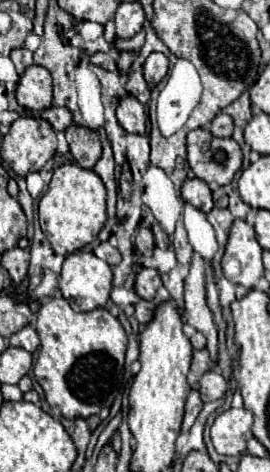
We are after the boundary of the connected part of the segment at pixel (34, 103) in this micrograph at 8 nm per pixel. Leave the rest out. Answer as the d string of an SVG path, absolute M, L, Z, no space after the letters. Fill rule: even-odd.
M44 66L26 68L26 72L22 74L22 78L18 82L16 98L18 98L20 106L34 110L34 112L42 112L42 110L50 108L50 104L52 104L50 72Z

